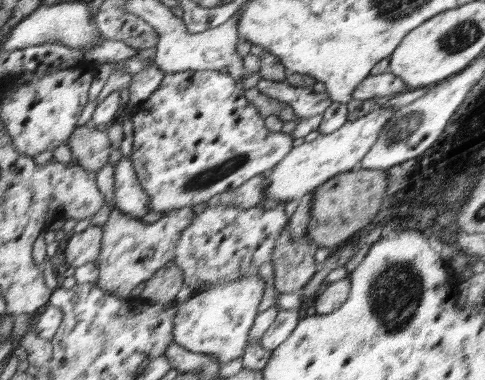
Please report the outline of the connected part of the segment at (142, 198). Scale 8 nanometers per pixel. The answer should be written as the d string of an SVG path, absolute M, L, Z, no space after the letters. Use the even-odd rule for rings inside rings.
M124 154L114 165L115 194L112 206L128 213L131 217L142 219L149 208L149 197L138 182L133 160Z

